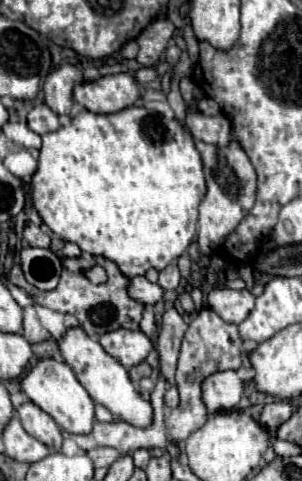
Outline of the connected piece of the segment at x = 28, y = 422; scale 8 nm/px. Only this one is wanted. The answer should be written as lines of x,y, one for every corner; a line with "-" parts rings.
25,401
17,409
17,417
23,423
27,433
31,433
35,439
39,439
45,445
51,445
55,451
59,451
61,441
63,441
61,429
57,427
57,423
43,409
39,409
33,401

